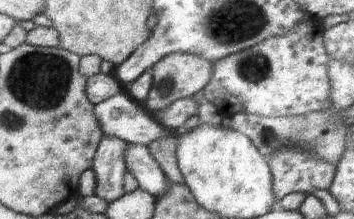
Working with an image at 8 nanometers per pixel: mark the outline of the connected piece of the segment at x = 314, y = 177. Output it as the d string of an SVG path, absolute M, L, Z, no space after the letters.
M281 148L279 152L265 158L272 175L272 186L276 201L291 192L307 195L315 189L329 189L333 181L336 165L322 160L309 148Z

